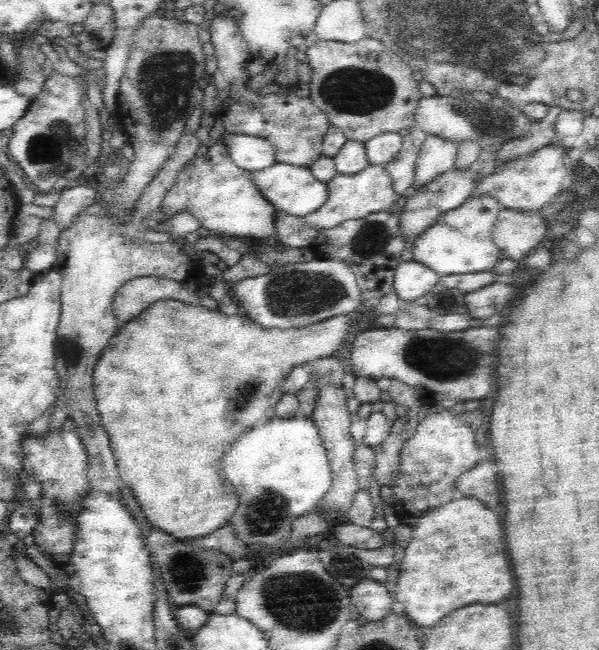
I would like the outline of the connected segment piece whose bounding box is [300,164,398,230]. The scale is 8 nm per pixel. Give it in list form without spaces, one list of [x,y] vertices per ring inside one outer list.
[[[368,165],[364,170],[356,174],[340,174],[326,182],[328,185],[328,198],[326,202],[304,217],[300,217],[306,225],[320,229],[331,229],[338,226],[341,222],[360,220],[366,218],[369,214],[377,212],[388,212],[390,206],[394,204],[398,194],[392,187],[392,178],[388,175],[388,171],[384,169],[384,165]]]

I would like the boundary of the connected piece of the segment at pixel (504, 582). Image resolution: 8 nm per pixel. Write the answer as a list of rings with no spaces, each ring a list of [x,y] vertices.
[[[460,498],[446,506],[428,510],[418,516],[416,526],[412,528],[412,540],[406,548],[406,554],[400,564],[400,580],[398,580],[398,602],[404,604],[406,616],[416,626],[436,626],[438,620],[452,610],[458,610],[466,604],[498,604],[508,598],[514,590],[514,574],[510,562],[506,558],[504,532],[500,516],[488,510],[476,498]]]

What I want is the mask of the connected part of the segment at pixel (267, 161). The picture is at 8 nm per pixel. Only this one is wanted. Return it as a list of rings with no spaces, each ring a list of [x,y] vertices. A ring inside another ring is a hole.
[[[225,132],[221,141],[228,146],[232,160],[241,169],[252,171],[262,170],[276,162],[276,151],[272,143],[262,137],[252,137],[248,134]]]

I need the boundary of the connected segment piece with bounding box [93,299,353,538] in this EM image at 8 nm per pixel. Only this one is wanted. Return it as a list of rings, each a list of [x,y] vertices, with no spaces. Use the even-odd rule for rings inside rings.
[[[160,299],[148,306],[148,309],[144,310],[138,317],[126,322],[119,328],[117,334],[112,336],[108,345],[104,348],[103,354],[93,369],[93,392],[96,399],[96,408],[100,415],[100,424],[106,431],[109,446],[114,456],[116,456],[116,466],[120,470],[122,485],[128,486],[132,490],[132,494],[140,502],[148,522],[154,528],[160,528],[160,530],[164,530],[164,532],[168,532],[176,538],[198,538],[198,536],[210,534],[218,528],[222,528],[224,524],[228,524],[228,520],[232,518],[232,514],[238,508],[238,496],[232,490],[232,486],[228,486],[224,476],[220,476],[222,464],[218,460],[224,458],[228,446],[232,442],[236,442],[236,438],[240,434],[252,430],[254,426],[264,426],[270,418],[276,416],[274,406],[282,398],[284,381],[292,370],[298,366],[308,365],[314,360],[332,356],[336,350],[348,344],[353,335],[352,330],[348,330],[348,322],[347,316],[338,316],[296,329],[264,329],[262,325],[252,321],[242,311],[240,311],[240,314],[226,316],[226,314],[218,312],[218,308],[215,310],[204,308],[200,302],[184,304],[180,300]]]

